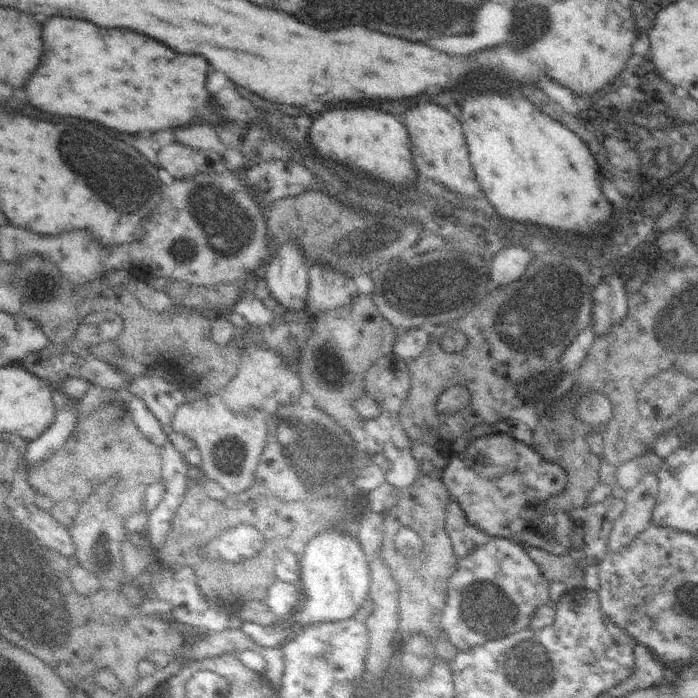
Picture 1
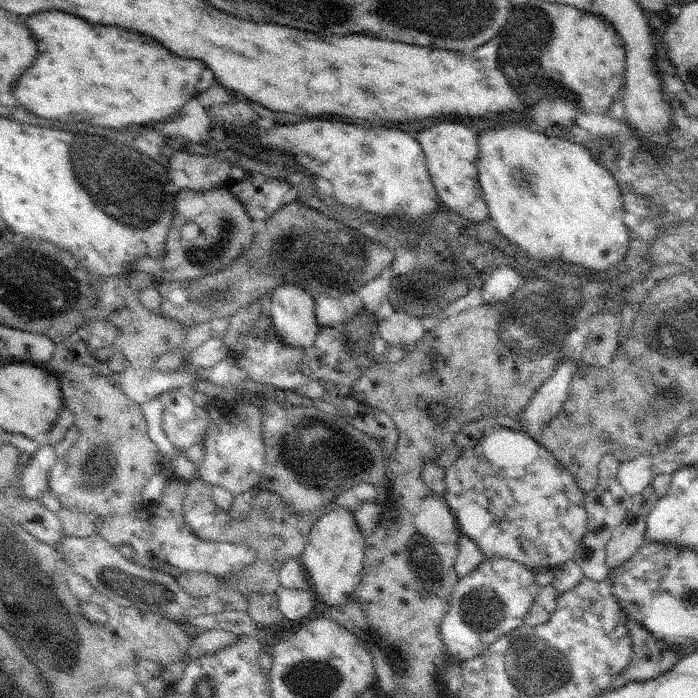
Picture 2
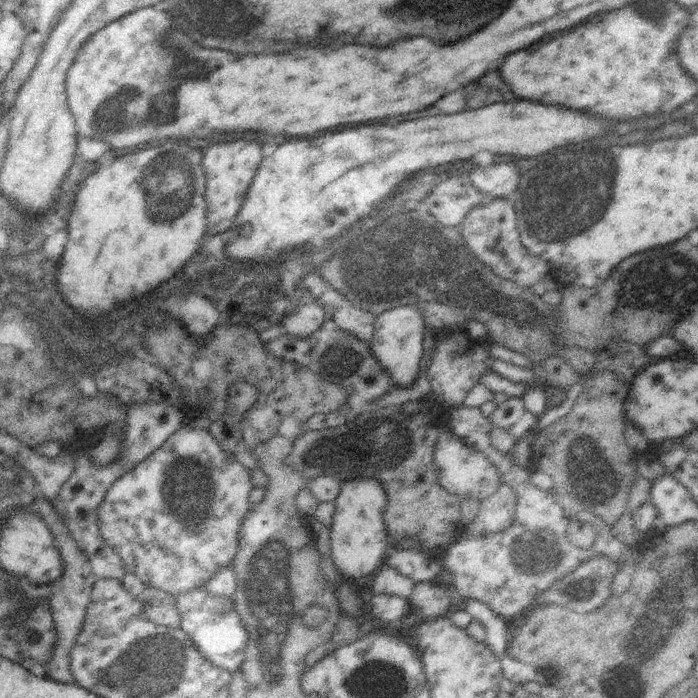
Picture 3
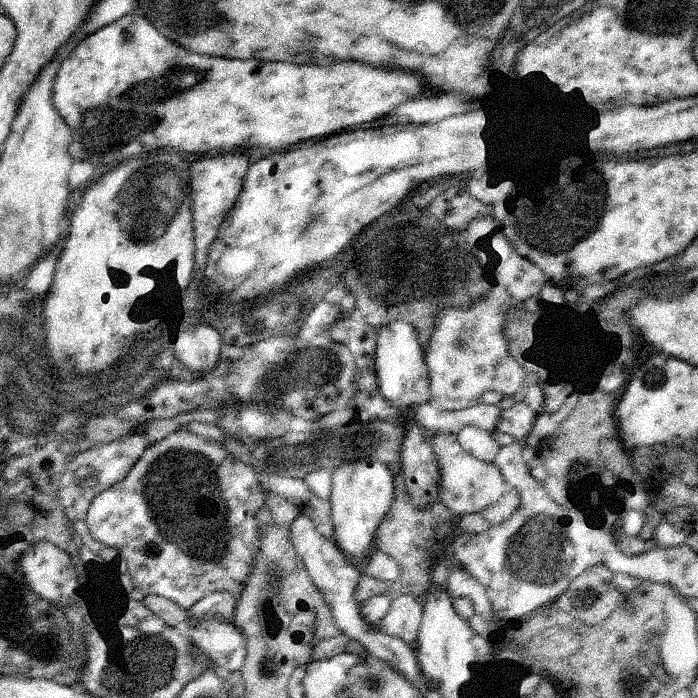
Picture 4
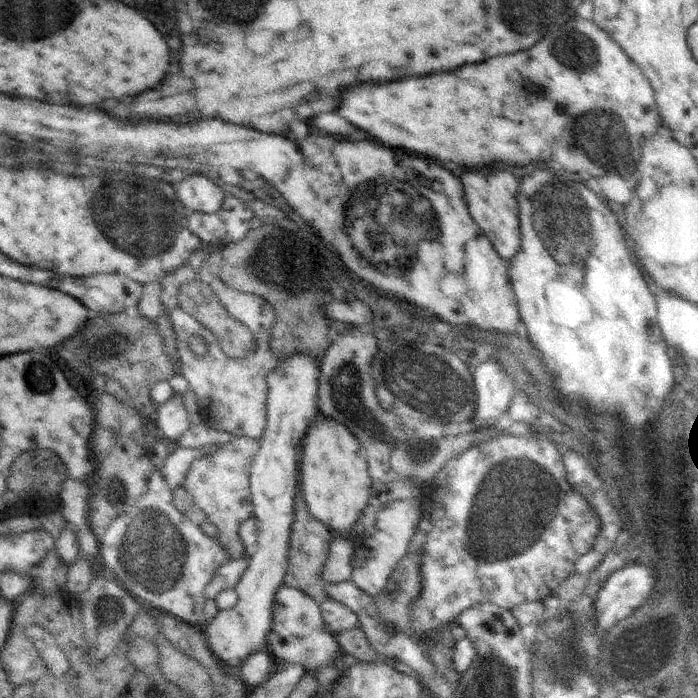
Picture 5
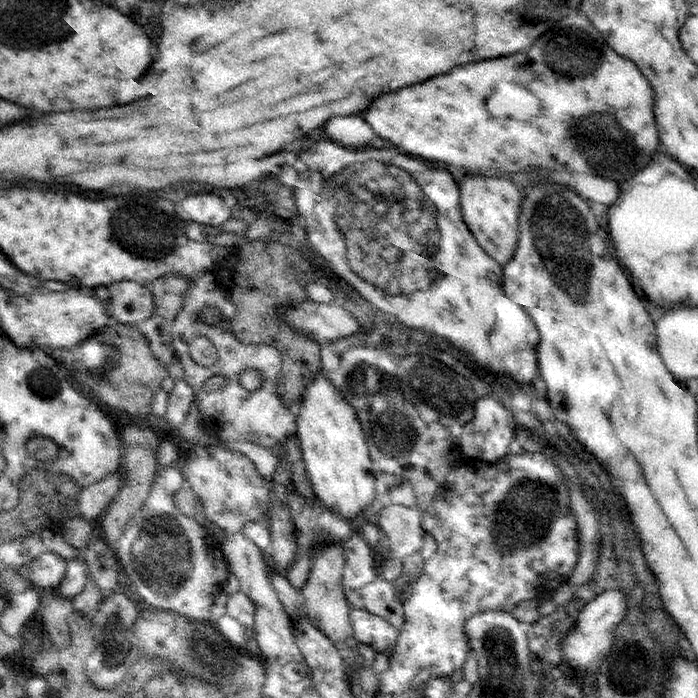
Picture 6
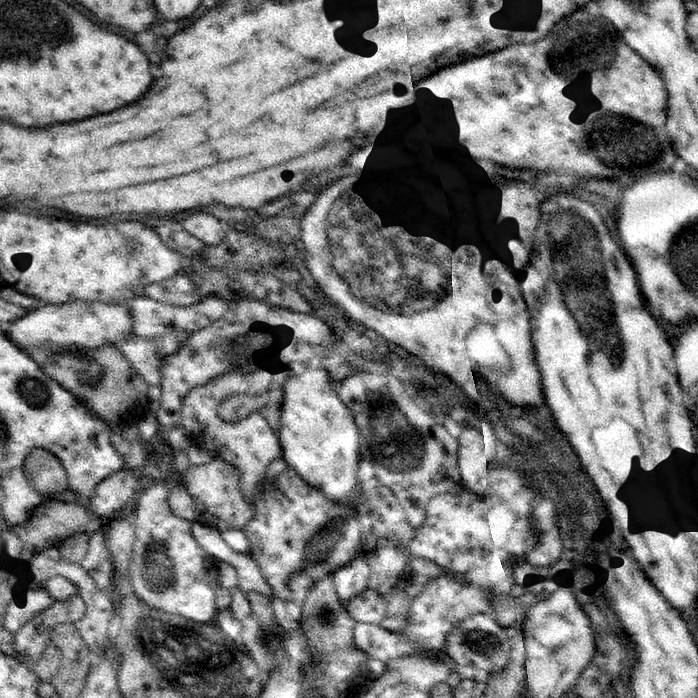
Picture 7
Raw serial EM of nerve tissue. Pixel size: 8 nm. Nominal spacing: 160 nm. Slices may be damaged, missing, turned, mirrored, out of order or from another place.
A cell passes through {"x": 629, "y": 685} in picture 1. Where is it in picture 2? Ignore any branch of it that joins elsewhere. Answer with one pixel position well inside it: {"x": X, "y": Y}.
{"x": 644, "y": 666}

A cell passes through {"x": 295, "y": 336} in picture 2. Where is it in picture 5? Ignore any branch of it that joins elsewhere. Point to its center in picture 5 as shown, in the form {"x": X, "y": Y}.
{"x": 293, "y": 388}

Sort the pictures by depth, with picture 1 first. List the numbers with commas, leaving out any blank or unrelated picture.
1, 2, 3, 4, 5, 6, 7

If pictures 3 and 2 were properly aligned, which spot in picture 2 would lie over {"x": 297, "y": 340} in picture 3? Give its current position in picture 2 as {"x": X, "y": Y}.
{"x": 400, "y": 340}

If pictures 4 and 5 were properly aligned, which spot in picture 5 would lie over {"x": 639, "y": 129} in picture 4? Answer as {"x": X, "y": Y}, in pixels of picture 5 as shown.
{"x": 58, "y": 129}

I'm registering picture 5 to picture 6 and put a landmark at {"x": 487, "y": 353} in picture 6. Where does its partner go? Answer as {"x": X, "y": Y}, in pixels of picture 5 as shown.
{"x": 478, "y": 348}

